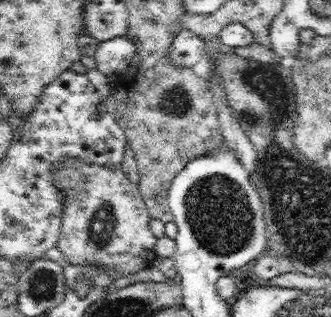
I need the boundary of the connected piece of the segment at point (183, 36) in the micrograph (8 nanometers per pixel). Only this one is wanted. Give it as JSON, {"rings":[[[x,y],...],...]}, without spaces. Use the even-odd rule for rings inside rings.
{"rings":[[[181,29],[174,38],[169,55],[167,55],[174,65],[192,68],[206,55],[205,44],[194,31]]]}

